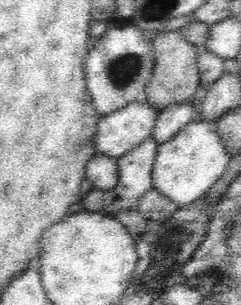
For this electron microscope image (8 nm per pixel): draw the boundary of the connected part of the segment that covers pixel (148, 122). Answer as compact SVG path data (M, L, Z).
M132 102L101 116L94 133L95 149L118 160L150 137L158 110L152 104Z

